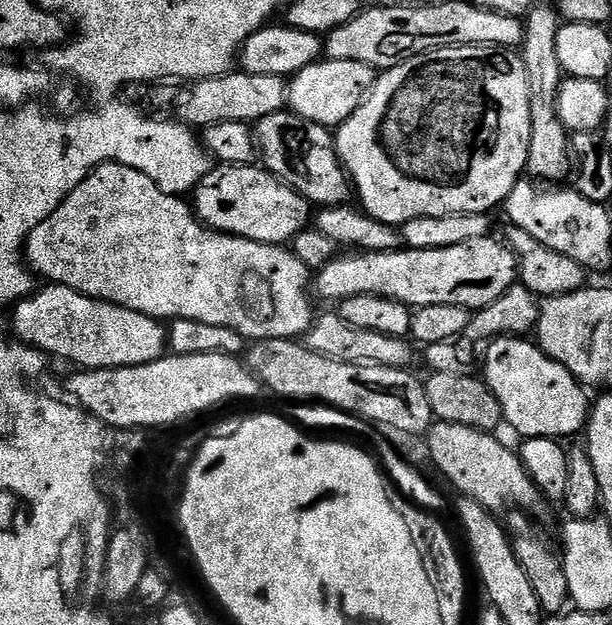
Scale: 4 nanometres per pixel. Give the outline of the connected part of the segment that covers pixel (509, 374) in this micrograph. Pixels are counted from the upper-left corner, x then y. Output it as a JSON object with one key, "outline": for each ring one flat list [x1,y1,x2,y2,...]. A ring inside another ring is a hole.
{"outline":[[508,336,505,338,496,338,494,341,490,343,486,347,487,350,487,359,482,359,481,362,481,378,483,381,487,383,487,386,492,390,495,394,497,400,500,402,501,412,503,413,503,422,506,423,508,426,511,425,513,429,516,430,517,433,520,434,520,439,526,440,528,438,554,438,556,440,567,440,567,437,570,434,575,434,584,429,587,425,587,420,591,412,592,403,589,401,587,402,587,394,588,391,585,389,584,383,580,382,579,379,575,378,569,372,569,368,565,368,561,364,557,364,557,360,553,360,546,354,538,344,534,341,528,340,526,337,523,336]]}

